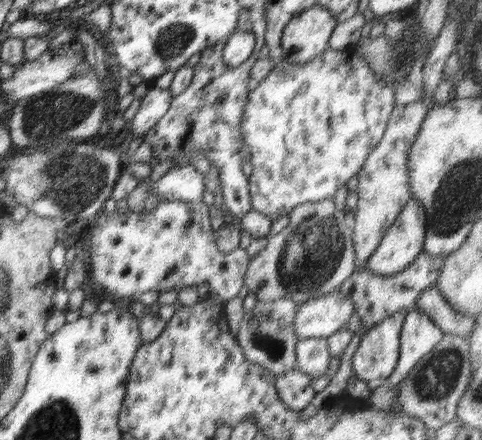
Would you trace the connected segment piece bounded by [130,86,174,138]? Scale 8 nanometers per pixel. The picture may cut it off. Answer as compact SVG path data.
M154 86L143 97L142 103L130 122L134 138L143 136L153 128L165 115L172 103L173 95L169 90L158 89Z

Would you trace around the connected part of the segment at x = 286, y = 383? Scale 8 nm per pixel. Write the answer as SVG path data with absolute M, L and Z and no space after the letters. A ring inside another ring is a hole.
M298 368L277 375L275 387L278 398L295 411L305 409L317 393L311 387L311 377Z

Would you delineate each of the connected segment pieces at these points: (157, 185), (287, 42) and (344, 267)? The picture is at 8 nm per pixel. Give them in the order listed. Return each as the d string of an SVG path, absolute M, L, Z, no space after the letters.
M182 164L180 167L172 167L167 174L161 176L158 182L150 183L150 181L144 180L149 184L148 193L155 194L160 200L173 201L200 201L204 192L206 192L205 177L194 169L192 164Z
M314 5L293 16L281 38L282 59L290 64L308 64L330 49L329 40L337 20L324 7Z
M332 197L299 204L290 212L290 223L276 235L270 236L266 248L250 259L244 277L245 287L249 294L256 295L258 301L288 298L298 305L323 294L330 294L335 288L339 290L355 269L352 231L351 215L336 209Z

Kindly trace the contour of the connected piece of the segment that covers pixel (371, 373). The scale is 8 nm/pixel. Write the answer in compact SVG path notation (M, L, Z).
M399 310L364 334L352 355L355 378L375 385L391 376L399 359L400 335L406 315Z

